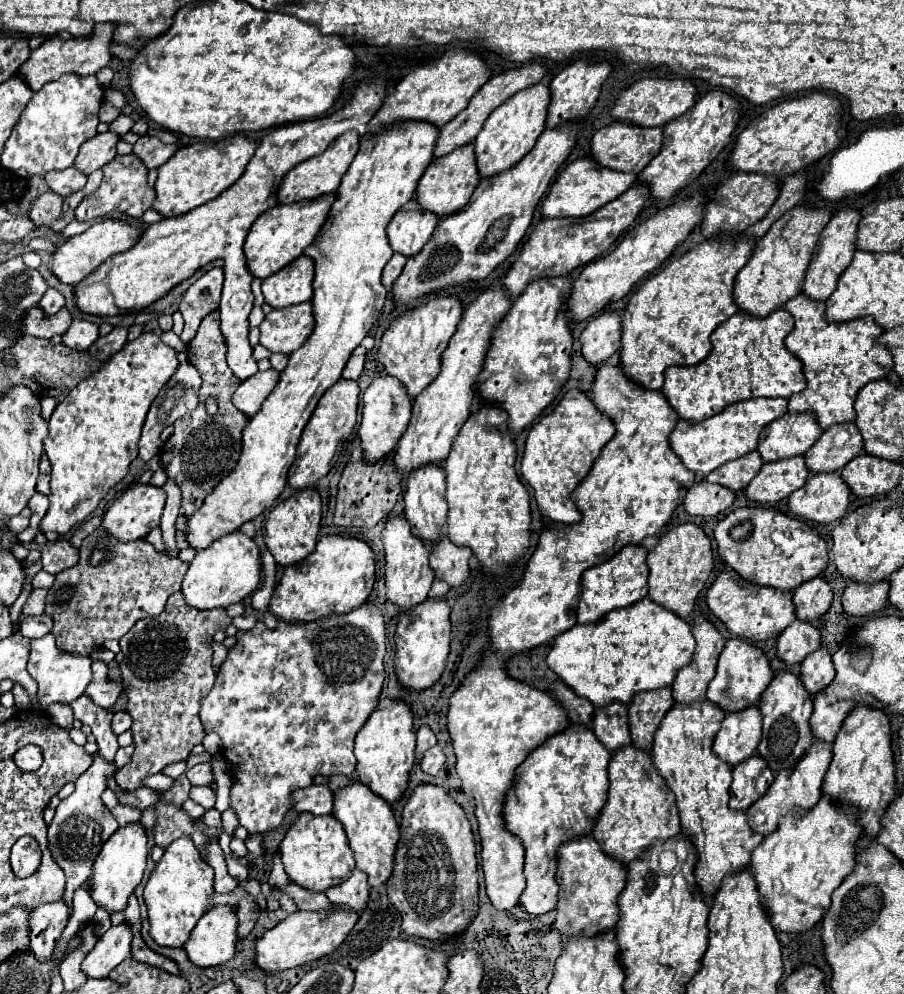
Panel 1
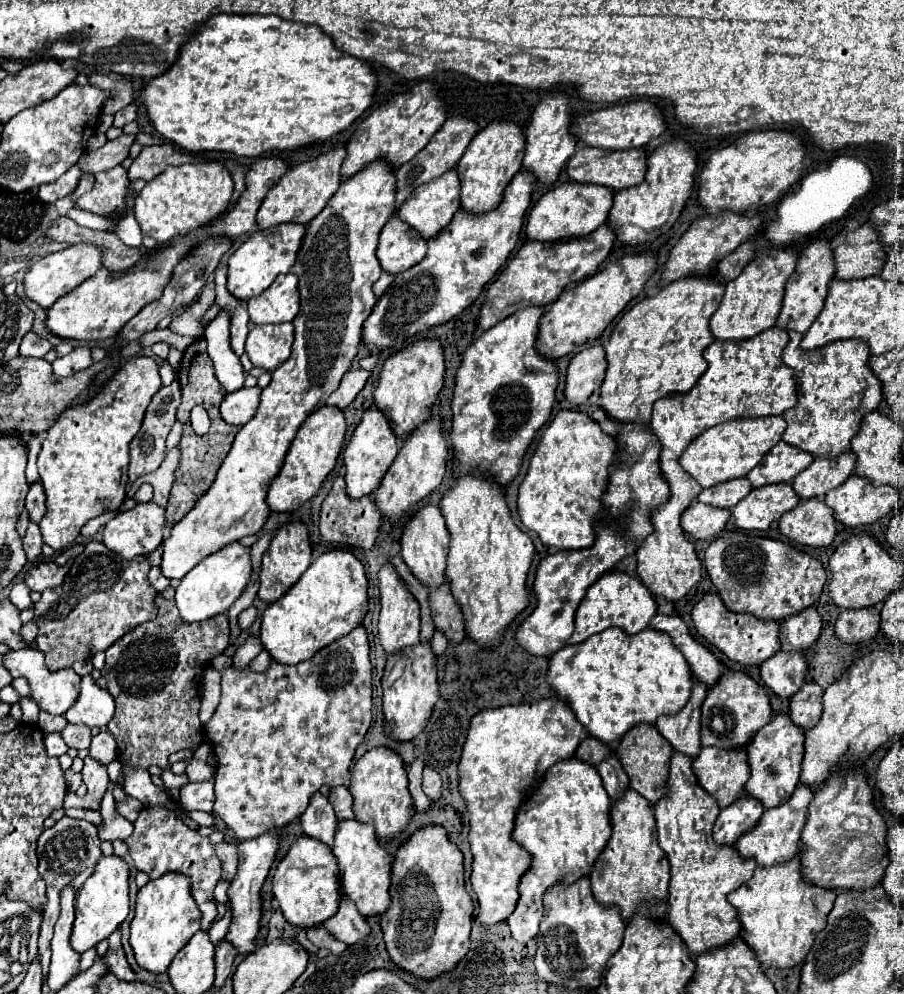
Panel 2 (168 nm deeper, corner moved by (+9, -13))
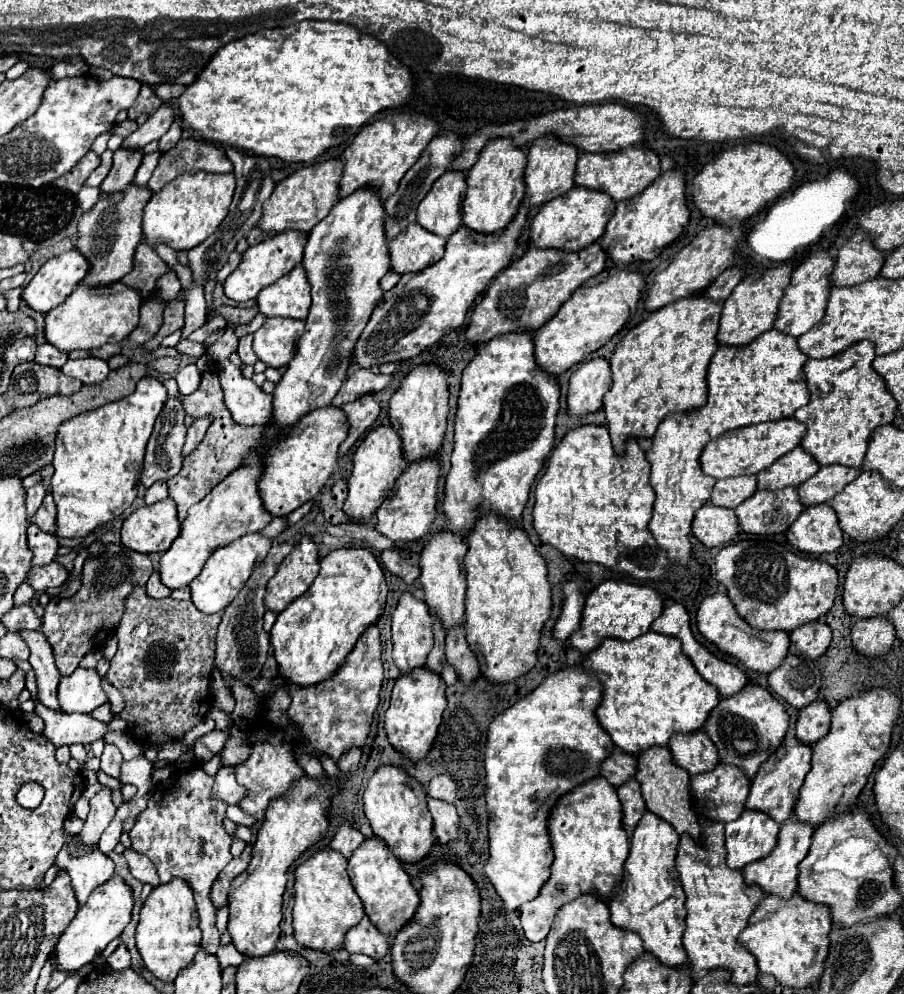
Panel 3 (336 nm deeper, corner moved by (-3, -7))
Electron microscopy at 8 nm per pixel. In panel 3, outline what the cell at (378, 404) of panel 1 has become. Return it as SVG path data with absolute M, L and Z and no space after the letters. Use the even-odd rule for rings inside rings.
M378 426L368 432L362 444L356 448L352 458L352 476L348 478L348 498L344 502L344 512L354 522L370 522L374 512L380 508L388 492L392 490L396 478L408 466L402 452L402 438L392 426Z

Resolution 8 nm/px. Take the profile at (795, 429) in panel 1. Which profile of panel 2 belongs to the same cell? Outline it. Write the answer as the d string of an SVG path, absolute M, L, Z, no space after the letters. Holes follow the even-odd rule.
M780 442L762 458L760 466L750 470L748 480L752 482L754 488L766 484L792 482L802 470L806 470L812 464L812 460L814 460L812 454L804 450L796 450L786 442Z

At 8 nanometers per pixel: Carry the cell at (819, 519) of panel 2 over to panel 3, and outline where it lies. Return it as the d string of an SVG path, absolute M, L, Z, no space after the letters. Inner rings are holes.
M828 502L804 508L798 520L788 528L786 538L802 552L834 552L842 546L842 530L834 508Z

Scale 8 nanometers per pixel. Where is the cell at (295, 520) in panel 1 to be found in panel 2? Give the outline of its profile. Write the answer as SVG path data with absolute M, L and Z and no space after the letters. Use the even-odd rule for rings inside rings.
M290 522L286 526L282 526L272 542L270 542L270 548L262 560L262 570L260 570L260 590L258 590L258 598L266 604L272 604L276 602L278 598L282 598L288 588L292 584L298 582L298 578L306 572L306 568L310 566L312 562L312 548L310 548L310 542L308 542L308 530L302 522Z

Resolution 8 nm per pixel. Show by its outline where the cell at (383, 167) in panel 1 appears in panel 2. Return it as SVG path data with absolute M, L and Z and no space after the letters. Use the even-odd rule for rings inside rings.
M372 162L372 166L342 182L326 208L306 224L306 236L290 270L298 276L300 292L300 312L292 320L292 354L272 372L270 384L262 390L258 412L236 434L234 446L224 458L210 490L172 526L170 536L164 540L160 570L168 580L182 580L200 560L218 552L224 544L258 534L268 520L266 490L278 474L294 434L314 410L326 404L360 348L362 324L376 302L372 284L382 274L376 248L380 230L394 214L394 188L394 170L386 162Z

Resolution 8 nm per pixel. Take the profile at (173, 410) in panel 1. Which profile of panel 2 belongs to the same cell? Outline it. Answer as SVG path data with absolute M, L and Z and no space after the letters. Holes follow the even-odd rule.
M172 382L170 386L160 388L158 394L152 398L152 402L150 402L150 406L146 410L142 428L136 434L136 438L132 440L132 444L130 444L130 470L128 470L130 482L136 482L136 478L140 478L142 474L154 472L162 464L164 454L166 454L166 436L168 436L172 424L176 422L174 414L176 414L176 408L180 406L180 394L182 394L180 384Z

